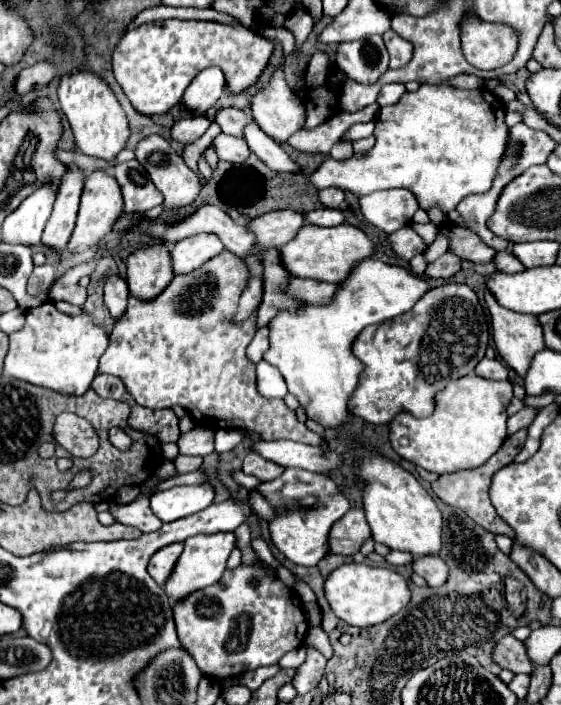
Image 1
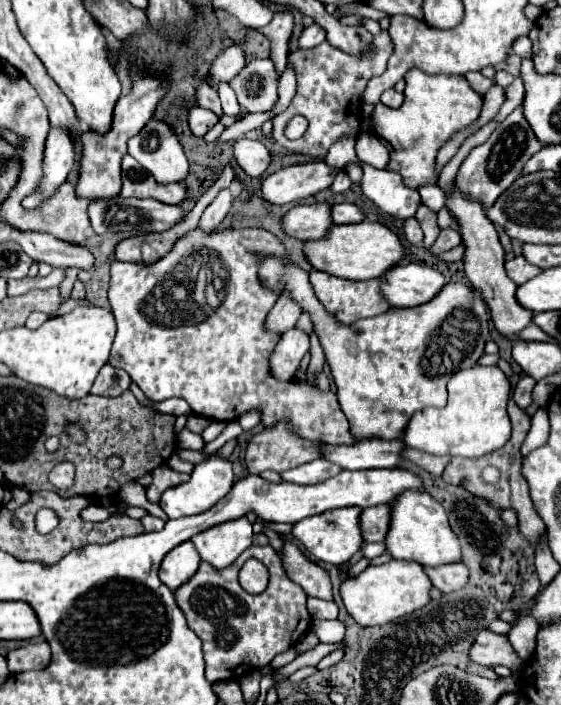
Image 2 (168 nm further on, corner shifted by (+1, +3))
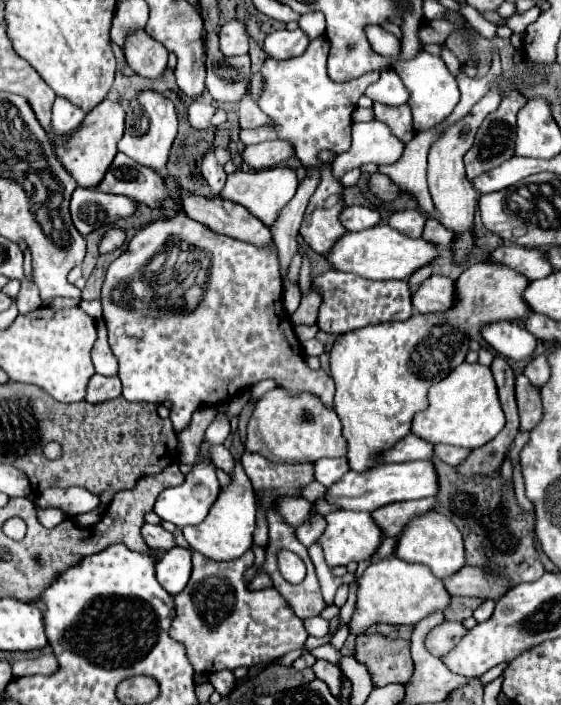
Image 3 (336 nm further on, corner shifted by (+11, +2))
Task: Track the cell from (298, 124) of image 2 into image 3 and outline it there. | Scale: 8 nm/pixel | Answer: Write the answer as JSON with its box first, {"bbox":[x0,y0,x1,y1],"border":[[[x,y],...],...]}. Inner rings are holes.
{"bbox":[238,87,273,129],"border":[[[250,87],[246,96],[238,103],[239,124],[241,128],[251,129],[263,125],[272,125],[273,122],[259,108],[250,96]]]}

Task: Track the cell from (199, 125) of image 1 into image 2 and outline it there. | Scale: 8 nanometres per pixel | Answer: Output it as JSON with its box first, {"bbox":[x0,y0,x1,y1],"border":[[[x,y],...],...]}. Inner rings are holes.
{"bbox":[187,106,219,136],"border":[[[199,106],[191,108],[187,120],[189,120],[189,128],[191,128],[191,132],[195,136],[205,136],[207,130],[219,122],[219,118],[213,112],[207,112],[207,110],[199,108]]]}

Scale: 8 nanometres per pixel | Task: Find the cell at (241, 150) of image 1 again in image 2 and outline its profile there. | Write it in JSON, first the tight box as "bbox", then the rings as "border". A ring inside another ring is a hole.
{"bbox":[233,138,271,178],"border":[[[239,138],[233,142],[233,156],[237,164],[253,178],[259,178],[271,162],[271,154],[267,152],[267,148],[261,142],[249,138]]]}

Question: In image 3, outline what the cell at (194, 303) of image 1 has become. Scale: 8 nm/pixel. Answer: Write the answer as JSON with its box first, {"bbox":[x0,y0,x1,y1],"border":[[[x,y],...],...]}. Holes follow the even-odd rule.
{"bbox":[101,199,335,433],"border":[[[175,199],[175,205],[177,205],[175,217],[157,219],[157,221],[145,225],[143,229],[139,229],[133,235],[133,239],[129,241],[125,253],[121,253],[111,263],[111,267],[107,269],[107,275],[105,275],[105,283],[103,283],[103,291],[101,291],[103,319],[105,319],[105,325],[107,325],[111,351],[117,357],[117,363],[119,363],[119,379],[123,383],[123,397],[127,401],[151,401],[151,403],[171,401],[171,415],[169,417],[171,417],[175,433],[181,433],[189,425],[193,411],[197,411],[203,403],[205,405],[221,405],[225,401],[231,401],[237,393],[241,393],[249,385],[255,385],[255,383],[259,383],[261,379],[267,379],[267,377],[277,379],[279,387],[285,387],[285,389],[289,389],[293,393],[311,391],[313,395],[321,397],[327,407],[331,407],[333,405],[335,383],[323,369],[313,371],[313,369],[307,367],[301,343],[299,343],[299,339],[295,335],[295,325],[291,321],[291,315],[283,309],[283,303],[281,303],[283,281],[281,281],[277,257],[273,257],[273,253],[265,253],[265,249],[257,249],[255,245],[249,245],[245,241],[237,241],[237,239],[231,239],[231,237],[225,237],[225,235],[219,235],[219,233],[211,231],[203,223],[191,219],[183,211],[179,199]]]}

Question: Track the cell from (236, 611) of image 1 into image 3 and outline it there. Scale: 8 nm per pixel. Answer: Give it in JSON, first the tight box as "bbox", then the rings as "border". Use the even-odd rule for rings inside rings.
{"bbox":[169,551,309,673],"border":[[[193,551],[193,573],[187,587],[175,595],[177,613],[169,635],[185,647],[197,673],[259,665],[301,649],[309,637],[303,621],[293,617],[289,605],[273,587],[261,591],[245,587],[243,573],[253,565],[253,557],[253,551],[247,551],[233,561],[213,561]]]}

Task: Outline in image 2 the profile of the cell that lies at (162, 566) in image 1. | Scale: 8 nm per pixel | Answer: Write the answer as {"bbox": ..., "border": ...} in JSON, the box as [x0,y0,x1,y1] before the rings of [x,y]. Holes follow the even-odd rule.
{"bbox":[159,542,199,590],"border":[[[183,542],[165,554],[159,568],[159,580],[167,588],[175,590],[179,584],[187,582],[197,568],[199,568],[199,554],[195,552],[195,546],[191,542]]]}

